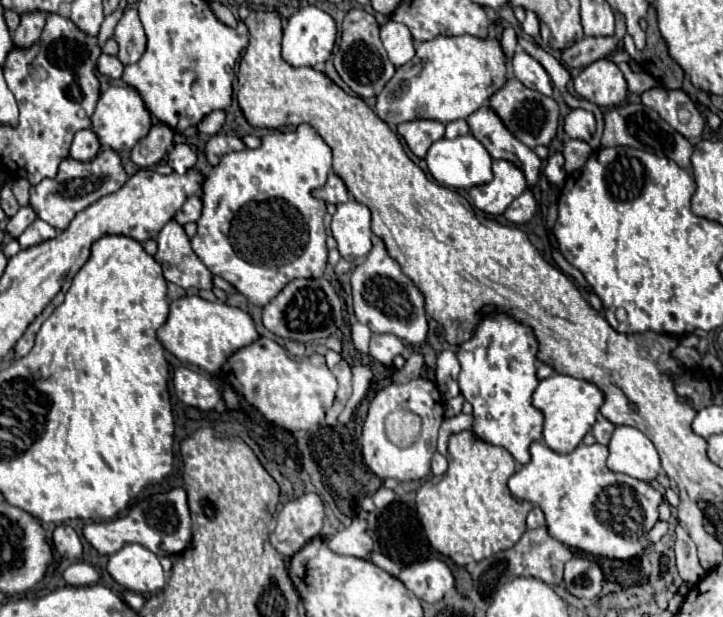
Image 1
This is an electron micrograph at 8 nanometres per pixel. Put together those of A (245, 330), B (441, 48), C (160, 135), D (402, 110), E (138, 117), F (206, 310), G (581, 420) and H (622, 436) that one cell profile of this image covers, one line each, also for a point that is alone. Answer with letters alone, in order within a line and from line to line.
A F
B D
C
E
G
H

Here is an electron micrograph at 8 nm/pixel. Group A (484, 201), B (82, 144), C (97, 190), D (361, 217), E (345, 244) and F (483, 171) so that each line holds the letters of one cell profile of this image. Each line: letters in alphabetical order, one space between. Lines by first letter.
A
B
C
D E
F

